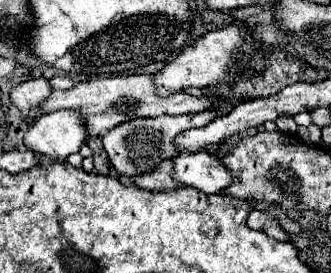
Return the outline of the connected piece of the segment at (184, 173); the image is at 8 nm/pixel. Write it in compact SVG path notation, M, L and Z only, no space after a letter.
M181 153L175 157L175 179L183 185L195 187L203 193L219 193L235 179L233 173L209 153Z

